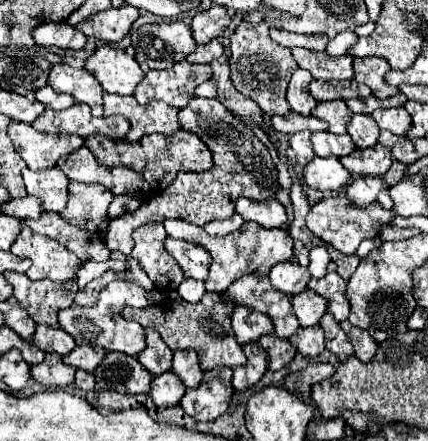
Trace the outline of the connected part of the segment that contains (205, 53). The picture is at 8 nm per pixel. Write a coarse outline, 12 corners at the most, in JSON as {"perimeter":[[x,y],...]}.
{"perimeter":[[219,40],[197,44],[189,54],[191,64],[209,64],[223,54]]}

